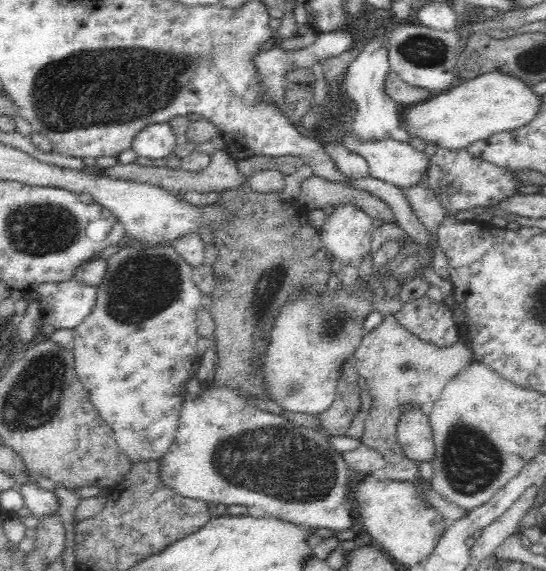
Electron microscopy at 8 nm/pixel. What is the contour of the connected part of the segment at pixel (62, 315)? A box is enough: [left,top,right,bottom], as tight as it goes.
[32,281,97,329]

